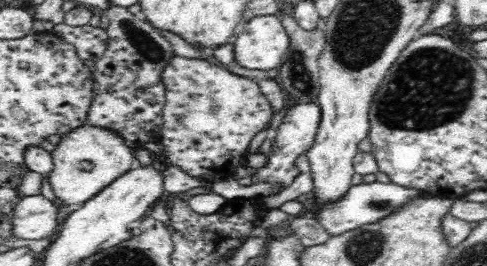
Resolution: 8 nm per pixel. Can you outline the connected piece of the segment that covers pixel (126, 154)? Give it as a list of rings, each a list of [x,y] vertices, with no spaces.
[[[90,124],[75,128],[63,135],[57,146],[51,148],[51,155],[54,161],[54,170],[48,175],[49,184],[55,196],[64,200],[66,204],[89,201],[90,198],[96,196],[102,189],[105,189],[136,164],[133,145],[110,128]]]

